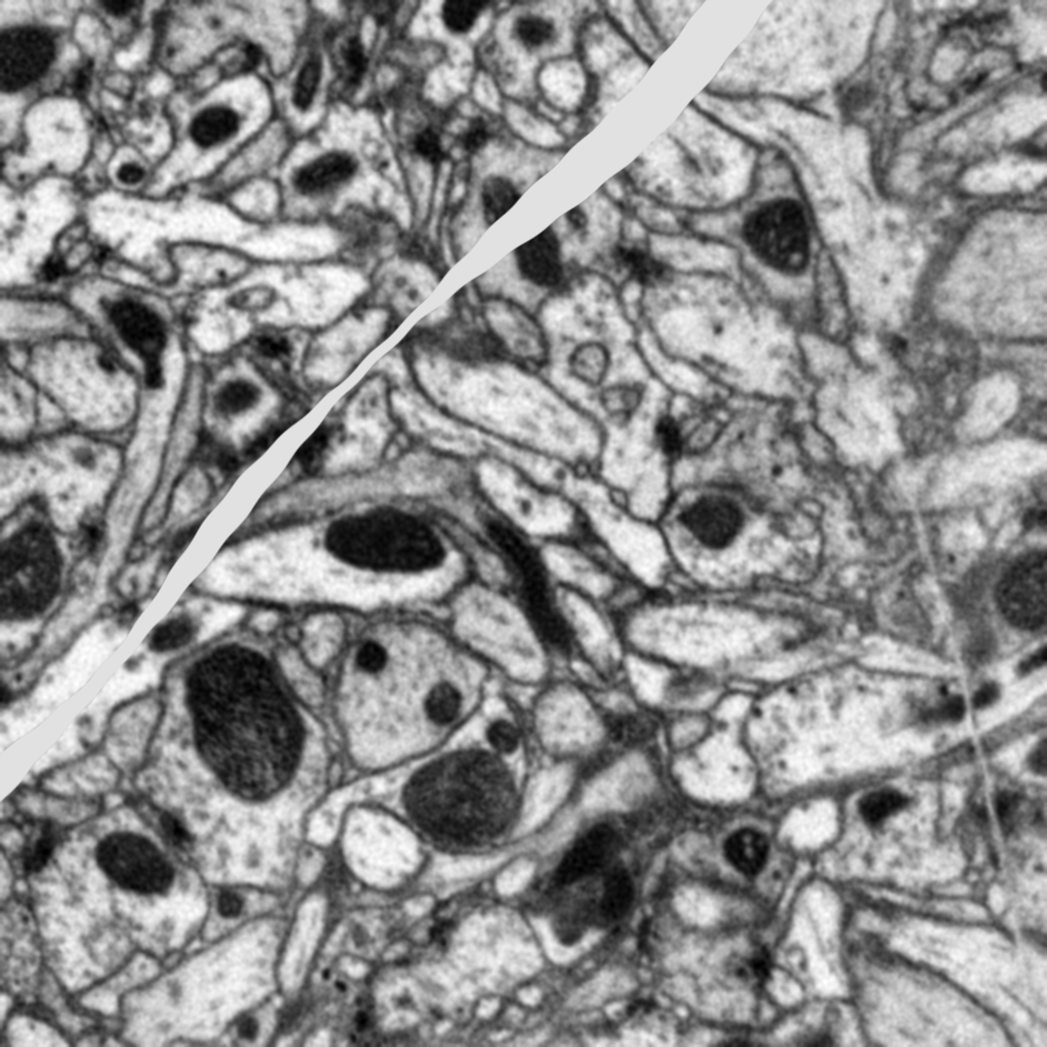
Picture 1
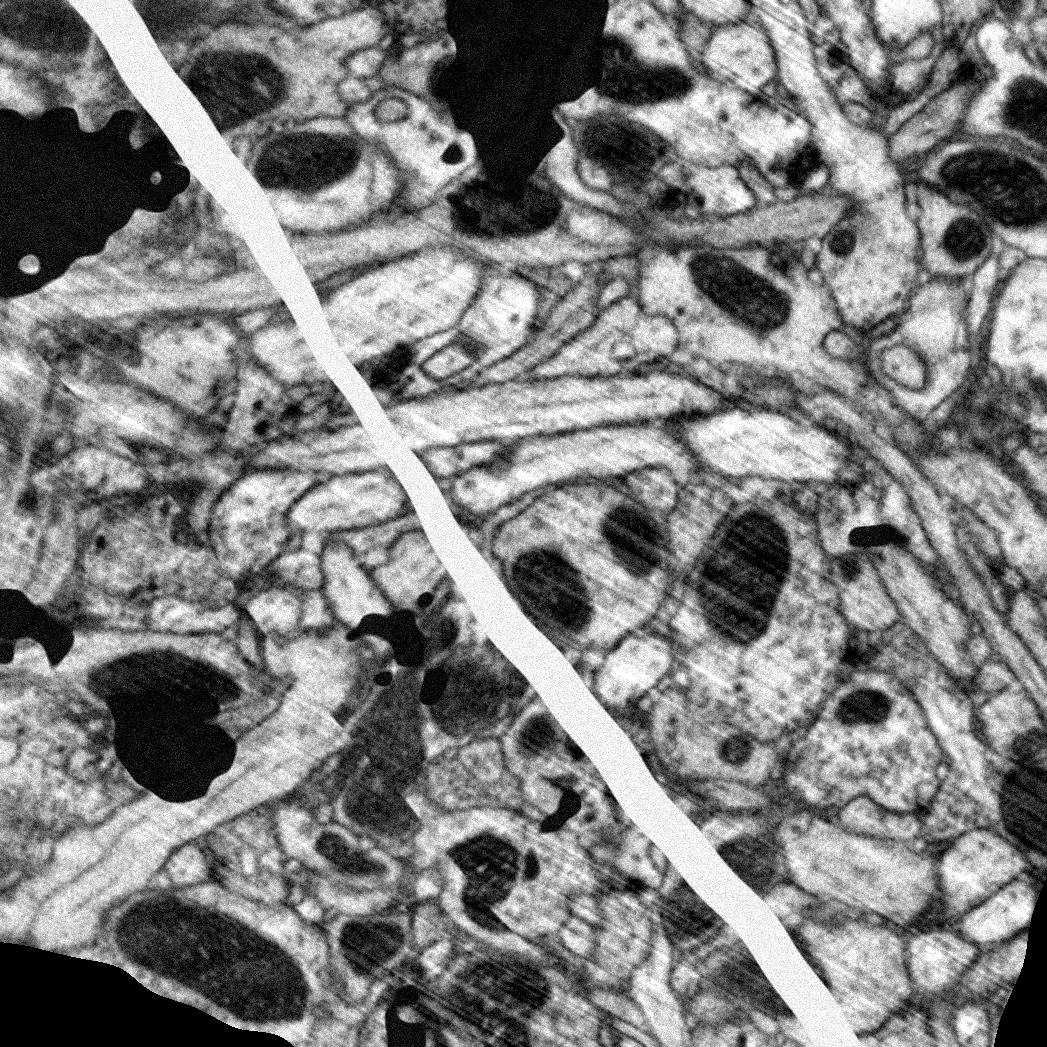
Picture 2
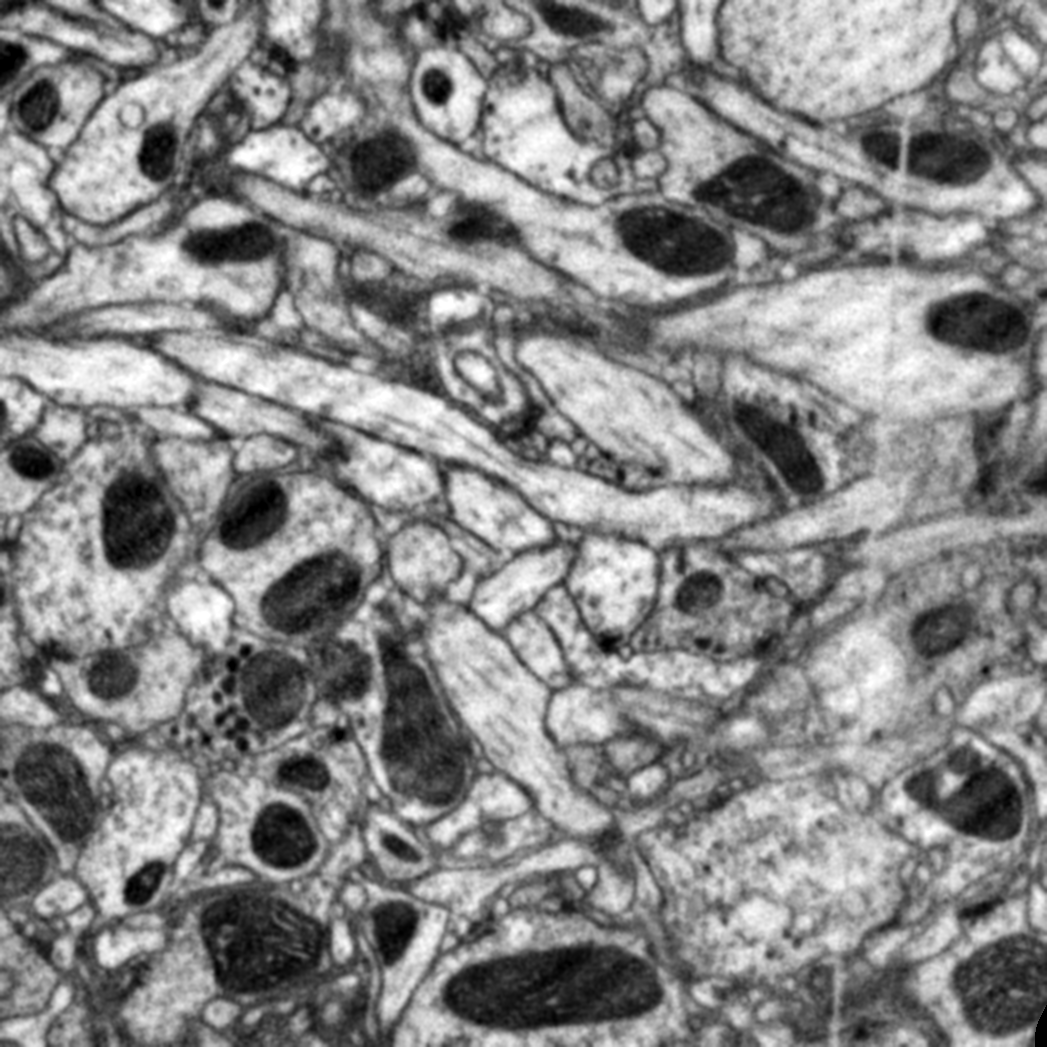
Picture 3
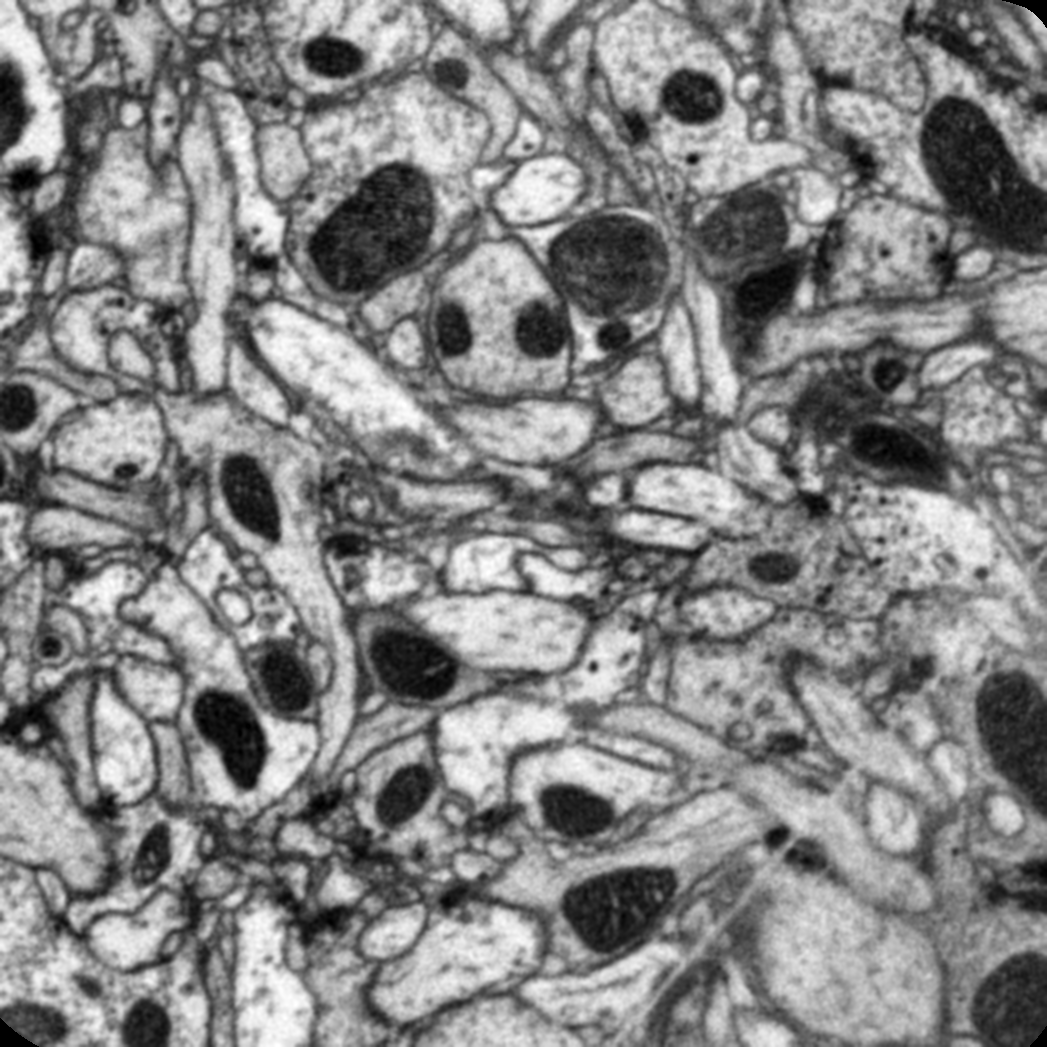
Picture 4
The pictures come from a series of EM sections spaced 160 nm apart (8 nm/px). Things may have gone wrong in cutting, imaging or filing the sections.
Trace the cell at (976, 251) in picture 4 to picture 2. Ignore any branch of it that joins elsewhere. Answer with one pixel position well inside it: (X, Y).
(190, 867)

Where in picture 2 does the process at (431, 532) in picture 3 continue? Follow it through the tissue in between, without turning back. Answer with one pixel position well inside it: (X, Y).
(417, 565)

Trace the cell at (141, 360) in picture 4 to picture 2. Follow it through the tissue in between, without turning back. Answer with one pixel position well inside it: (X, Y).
(902, 365)

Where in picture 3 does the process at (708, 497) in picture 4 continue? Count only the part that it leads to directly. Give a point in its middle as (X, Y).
(500, 518)

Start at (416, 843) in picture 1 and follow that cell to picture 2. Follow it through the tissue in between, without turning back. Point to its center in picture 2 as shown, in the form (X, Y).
(635, 669)

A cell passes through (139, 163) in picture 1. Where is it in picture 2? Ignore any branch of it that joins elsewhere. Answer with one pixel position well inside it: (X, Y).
(833, 60)

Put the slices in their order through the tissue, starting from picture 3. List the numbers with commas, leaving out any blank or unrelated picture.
3, 2, 4, 1

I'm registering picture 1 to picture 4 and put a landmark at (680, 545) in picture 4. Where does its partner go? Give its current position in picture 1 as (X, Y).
(648, 581)

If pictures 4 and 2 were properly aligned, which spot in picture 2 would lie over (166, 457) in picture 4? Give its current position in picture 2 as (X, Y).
(810, 279)

